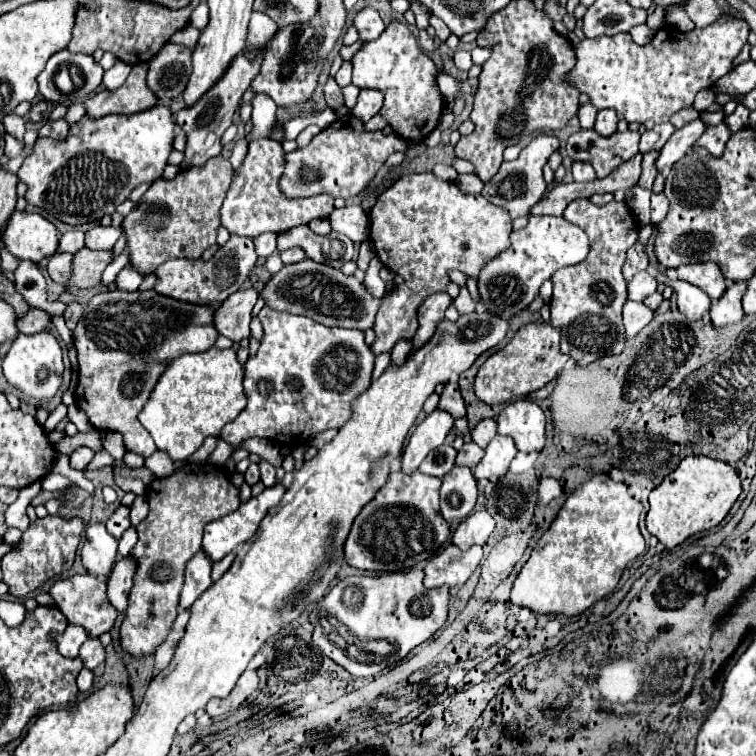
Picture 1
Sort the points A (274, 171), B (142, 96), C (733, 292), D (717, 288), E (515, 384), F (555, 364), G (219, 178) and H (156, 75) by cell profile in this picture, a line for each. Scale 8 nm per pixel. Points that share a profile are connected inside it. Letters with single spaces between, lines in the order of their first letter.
A
B
C
D
E F
G
H

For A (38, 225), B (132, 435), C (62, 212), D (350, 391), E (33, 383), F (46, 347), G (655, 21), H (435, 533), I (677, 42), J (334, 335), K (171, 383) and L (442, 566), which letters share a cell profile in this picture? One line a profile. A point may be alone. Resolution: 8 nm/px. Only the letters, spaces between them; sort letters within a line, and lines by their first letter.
A
B
C
D J
E F
G
H
I
K
L

